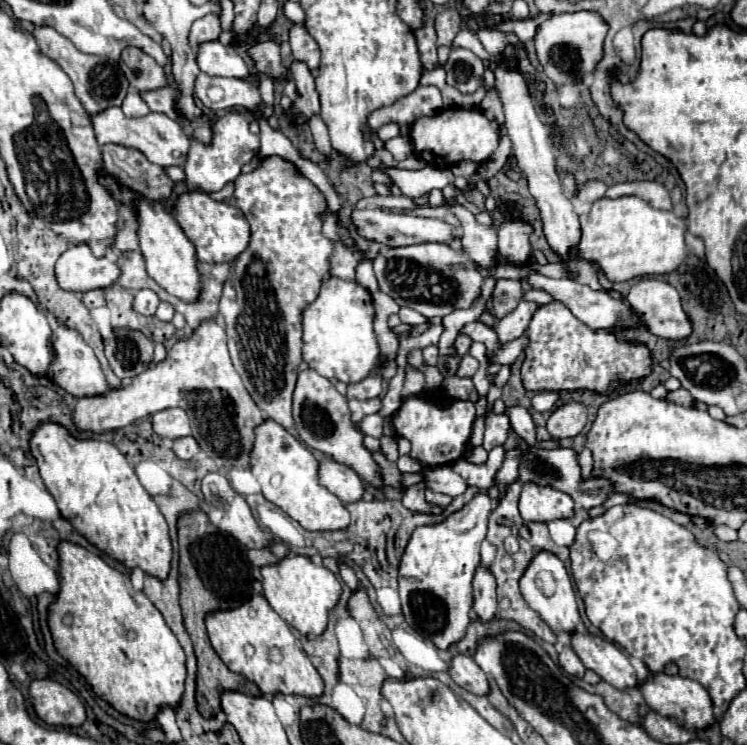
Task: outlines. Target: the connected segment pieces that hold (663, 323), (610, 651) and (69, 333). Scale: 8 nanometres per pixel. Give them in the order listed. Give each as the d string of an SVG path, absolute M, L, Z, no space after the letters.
M645 277L641 281L637 281L629 295L627 301L631 305L631 309L637 313L637 317L645 323L645 327L649 329L649 333L661 337L661 339L669 339L669 341L683 341L693 333L693 325L687 317L687 313L681 307L681 299L677 289L673 289L667 281L661 279L653 279L653 277Z
M571 633L571 647L581 657L583 665L595 671L615 689L637 689L639 679L627 655L615 643L591 633Z
M59 323L57 329L53 331L51 341L53 341L53 351L55 351L55 359L51 363L51 379L61 389L71 393L73 397L95 397L95 395L103 395L109 391L109 383L101 371L101 365L99 365L93 349L89 349L89 345L85 345L85 341L81 339L81 335L77 331L67 329Z

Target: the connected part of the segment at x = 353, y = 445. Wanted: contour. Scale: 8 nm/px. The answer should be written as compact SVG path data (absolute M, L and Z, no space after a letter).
M305 369L299 373L297 387L293 393L293 421L295 421L295 429L299 433L299 439L307 447L317 449L323 455L331 457L333 461L351 467L371 487L375 487L375 489L385 487L383 477L381 477L381 469L375 463L371 451L363 443L365 435L351 421L351 411L349 411L347 399L341 393L337 393L337 389L333 387L333 383L329 379L321 377L313 369Z

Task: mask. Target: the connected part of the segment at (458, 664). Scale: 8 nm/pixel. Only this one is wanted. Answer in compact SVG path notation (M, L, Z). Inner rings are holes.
M467 655L453 657L449 673L451 673L453 681L459 687L467 689L469 693L479 695L479 697L489 695L489 679L487 679L487 675L479 669L479 665L471 657L467 657Z

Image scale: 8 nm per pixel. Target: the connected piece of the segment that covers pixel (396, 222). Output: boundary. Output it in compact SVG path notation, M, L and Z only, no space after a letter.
M357 209L351 219L353 219L361 237L379 241L387 247L419 245L419 243L427 243L427 241L451 243L453 237L457 237L457 229L439 221L439 219L425 219L425 217L407 215L407 213L389 213L389 211L383 211L383 209Z

